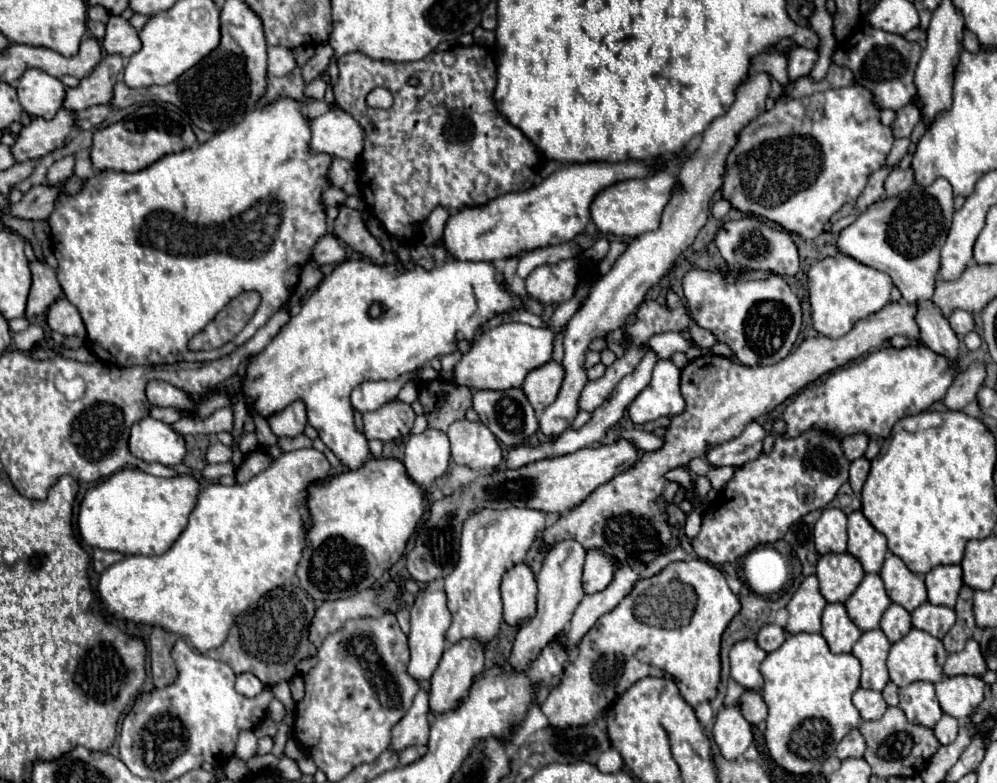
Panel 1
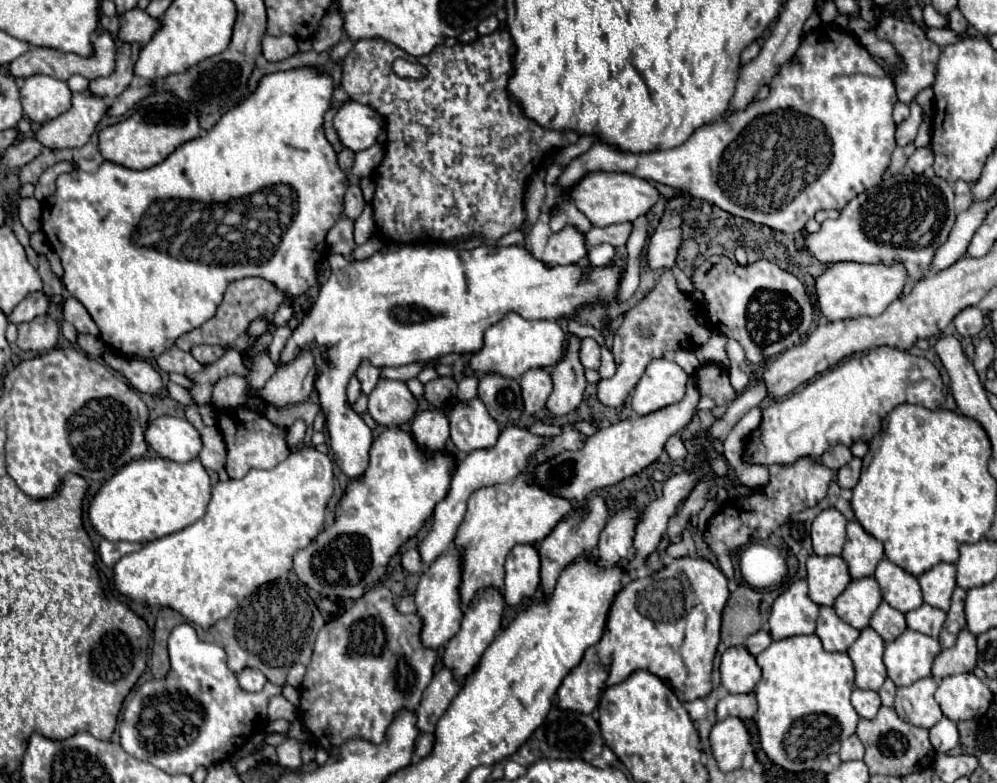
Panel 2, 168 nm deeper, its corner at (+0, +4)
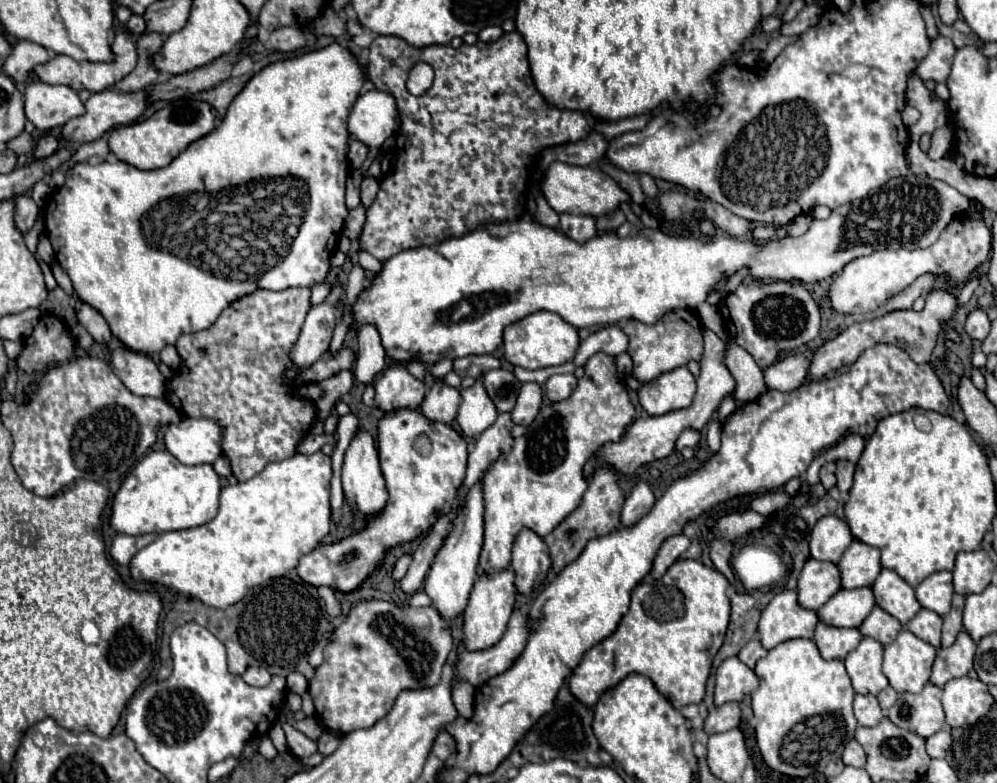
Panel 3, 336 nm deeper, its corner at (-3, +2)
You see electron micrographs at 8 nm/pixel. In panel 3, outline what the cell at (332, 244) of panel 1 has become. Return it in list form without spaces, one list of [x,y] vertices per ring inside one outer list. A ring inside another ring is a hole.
[[[357,206],[349,212],[349,216],[345,218],[345,224],[343,224],[343,234],[353,242],[359,238],[361,230],[363,230],[363,224],[365,224],[365,208],[363,206]]]

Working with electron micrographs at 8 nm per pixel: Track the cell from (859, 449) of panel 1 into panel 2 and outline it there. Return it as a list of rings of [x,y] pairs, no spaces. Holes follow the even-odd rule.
[[[836,446],[830,448],[828,452],[824,452],[824,456],[820,458],[820,462],[830,468],[830,470],[840,470],[844,464],[848,464],[848,460],[852,460],[852,452],[846,446]]]

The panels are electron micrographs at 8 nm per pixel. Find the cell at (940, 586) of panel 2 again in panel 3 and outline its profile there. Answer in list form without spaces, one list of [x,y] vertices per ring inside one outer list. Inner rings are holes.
[[[935,572],[927,576],[917,588],[917,600],[923,608],[937,612],[939,616],[945,616],[947,610],[951,610],[951,598],[953,598],[953,582],[951,572]]]

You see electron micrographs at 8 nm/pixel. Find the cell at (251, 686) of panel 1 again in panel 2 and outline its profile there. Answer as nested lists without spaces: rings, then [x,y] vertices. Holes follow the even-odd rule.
[[[244,668],[244,670],[238,672],[236,676],[238,676],[240,686],[242,686],[244,690],[248,690],[248,692],[258,692],[258,690],[264,688],[264,684],[266,684],[266,676],[264,676],[260,670],[256,670],[256,668]]]

